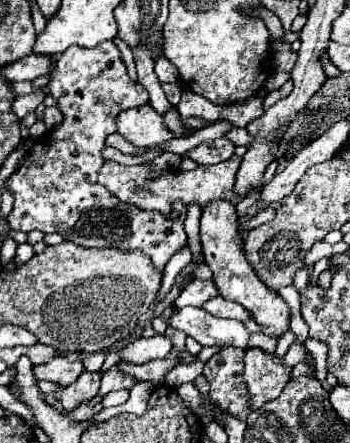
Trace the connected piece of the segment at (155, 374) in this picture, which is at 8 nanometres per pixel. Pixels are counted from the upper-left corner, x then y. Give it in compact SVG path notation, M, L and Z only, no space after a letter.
M173 349L165 359L159 361L151 361L147 365L127 365L125 361L117 363L117 369L123 373L131 373L131 377L135 377L137 381L151 381L153 385L159 385L165 377L165 373L169 369L173 369L177 365L177 351Z

